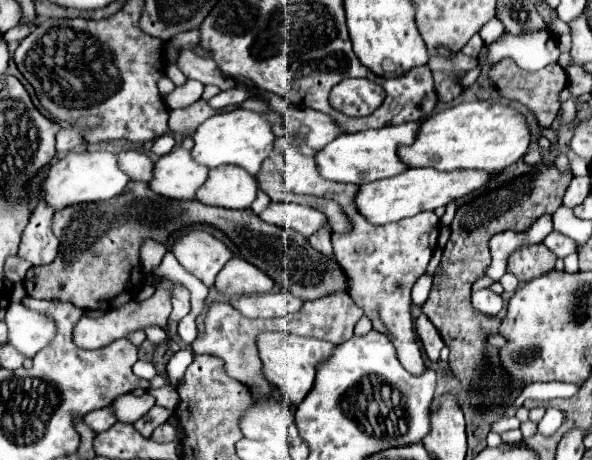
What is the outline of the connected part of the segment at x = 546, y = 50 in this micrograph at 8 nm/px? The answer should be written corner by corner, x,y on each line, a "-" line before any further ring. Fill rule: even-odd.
548,30
536,32
532,36
506,34
504,38
488,46
488,54
490,54
492,64
496,64
502,58
512,58
520,68
528,72
542,70
548,64
558,62
560,58
558,44

